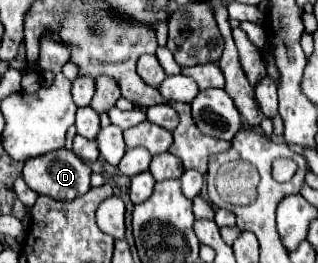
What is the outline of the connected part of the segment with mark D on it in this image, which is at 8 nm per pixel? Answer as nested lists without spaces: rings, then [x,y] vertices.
[[[60,149],[54,153],[46,153],[46,155],[38,155],[26,161],[24,165],[24,181],[26,185],[36,191],[38,195],[46,195],[56,199],[56,201],[72,201],[78,195],[84,195],[90,189],[90,167],[74,153],[68,149]]]

